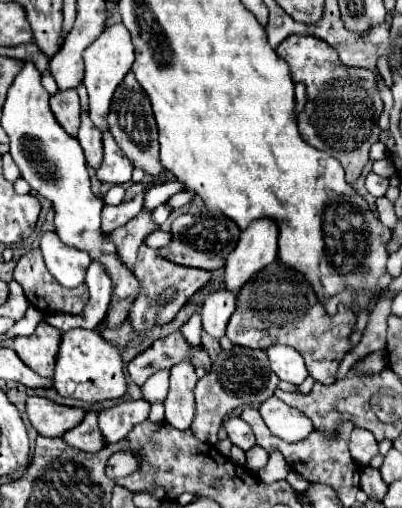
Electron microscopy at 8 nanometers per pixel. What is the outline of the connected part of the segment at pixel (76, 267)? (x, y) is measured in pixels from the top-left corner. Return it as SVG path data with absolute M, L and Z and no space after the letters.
M55 230L43 232L39 248L43 252L49 272L53 274L53 278L59 284L63 284L67 288L75 288L85 282L85 272L87 272L91 258L87 258L87 254L83 254L83 250L71 250L69 246L63 246L63 242L61 242L61 238L57 238Z

